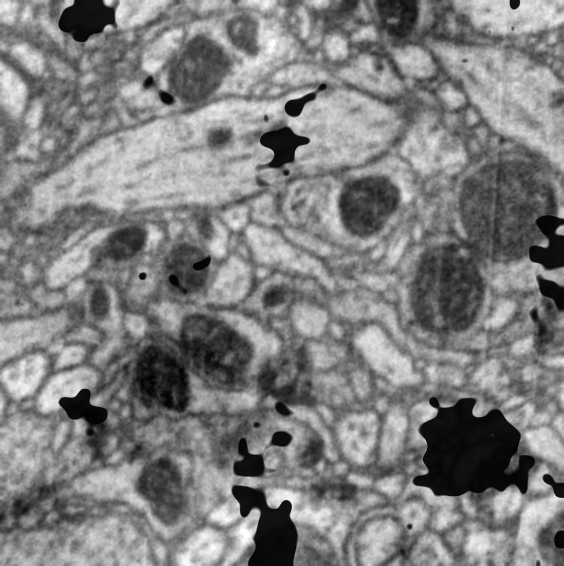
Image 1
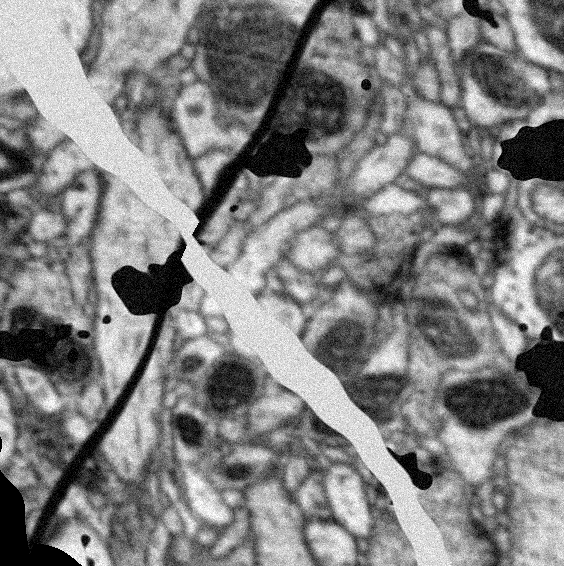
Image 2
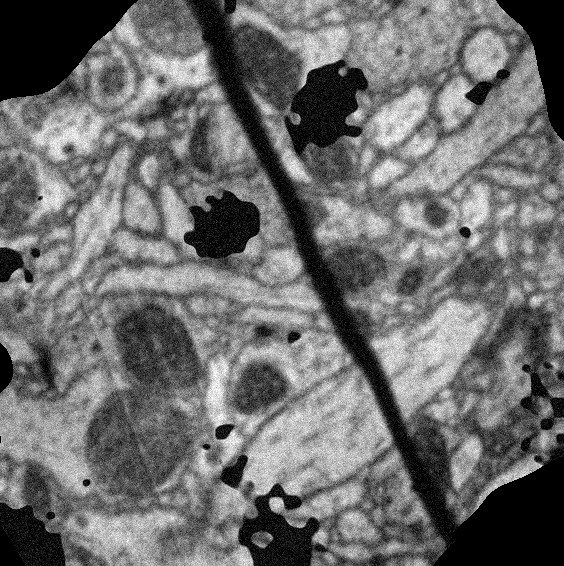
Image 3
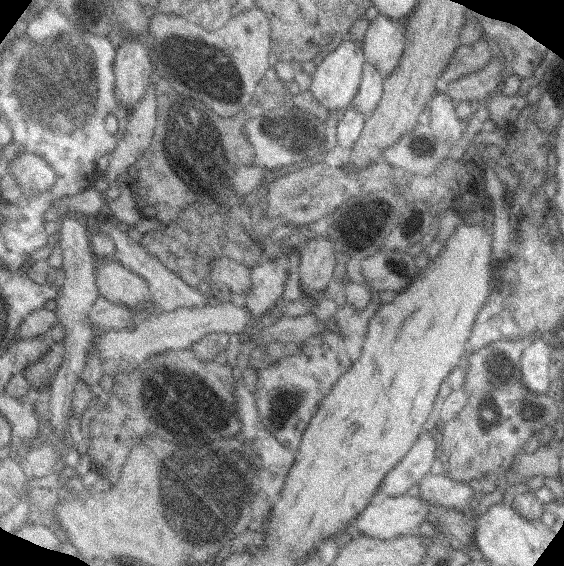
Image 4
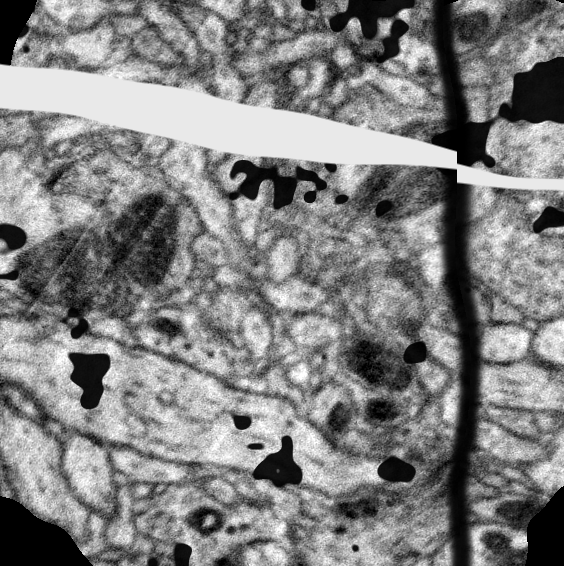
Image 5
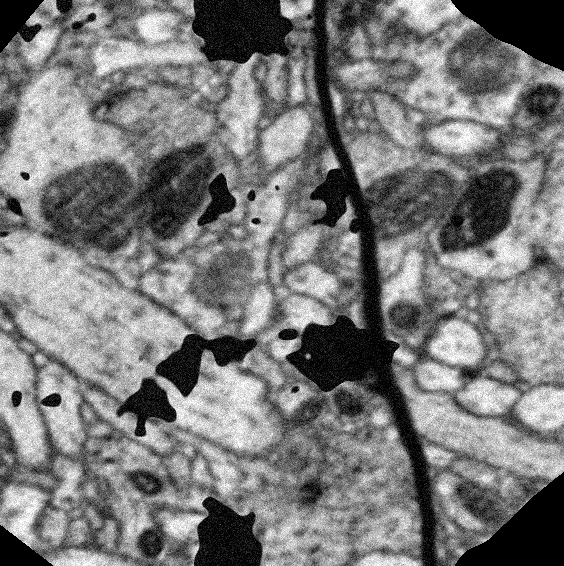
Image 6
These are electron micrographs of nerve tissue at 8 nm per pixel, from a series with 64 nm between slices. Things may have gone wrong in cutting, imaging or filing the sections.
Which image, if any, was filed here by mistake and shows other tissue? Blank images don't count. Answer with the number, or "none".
none

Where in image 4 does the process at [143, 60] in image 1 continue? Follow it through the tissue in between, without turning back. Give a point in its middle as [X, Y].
[535, 362]

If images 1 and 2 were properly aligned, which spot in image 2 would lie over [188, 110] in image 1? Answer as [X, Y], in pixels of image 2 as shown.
[102, 375]

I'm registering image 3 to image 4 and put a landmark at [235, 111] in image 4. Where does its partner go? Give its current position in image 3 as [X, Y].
[278, 117]

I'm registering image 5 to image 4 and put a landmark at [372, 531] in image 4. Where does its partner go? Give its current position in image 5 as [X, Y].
[64, 446]

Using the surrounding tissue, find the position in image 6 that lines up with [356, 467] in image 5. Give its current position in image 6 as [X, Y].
[309, 456]

